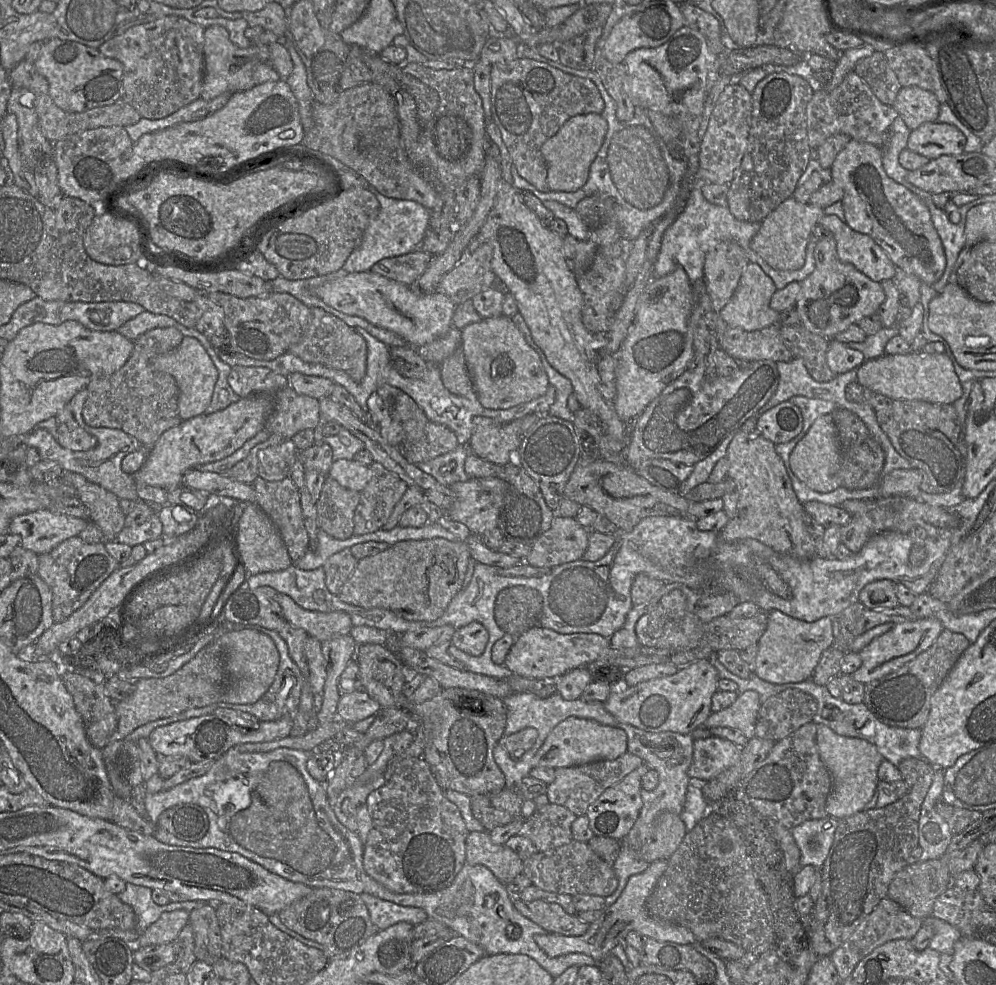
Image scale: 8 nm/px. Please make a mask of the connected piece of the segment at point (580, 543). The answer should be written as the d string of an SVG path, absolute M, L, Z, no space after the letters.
M556 515L552 525L533 545L524 561L540 568L553 568L582 559L587 547L590 529L583 527L575 518Z

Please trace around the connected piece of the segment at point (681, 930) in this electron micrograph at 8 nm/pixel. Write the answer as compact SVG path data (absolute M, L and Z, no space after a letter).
M657 860L650 863L644 872L632 875L616 902L604 909L601 917L590 924L588 931L584 935L564 936L546 933L534 937L536 944L551 958L570 953L582 953L592 957L597 962L601 962L607 957L611 950L618 945L622 939L626 939L626 936L631 931L640 933L659 942L693 945L696 938L688 928L655 919L648 913L646 908L646 901L667 866L667 860Z

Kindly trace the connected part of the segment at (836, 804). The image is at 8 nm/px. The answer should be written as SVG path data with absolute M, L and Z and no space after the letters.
M817 724L816 743L820 759L832 779L826 801L828 815L842 819L864 810L876 790L878 767L884 759L876 746L862 738L841 736L824 724Z

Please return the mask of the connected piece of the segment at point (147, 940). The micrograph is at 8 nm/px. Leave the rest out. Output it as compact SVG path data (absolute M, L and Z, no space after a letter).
M184 909L163 912L157 921L141 933L135 947L174 942L189 922L190 912Z

